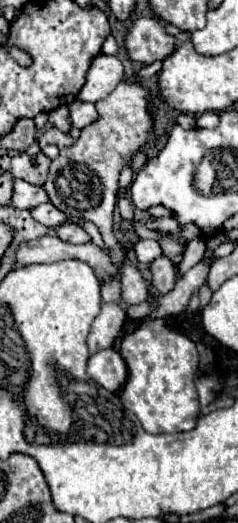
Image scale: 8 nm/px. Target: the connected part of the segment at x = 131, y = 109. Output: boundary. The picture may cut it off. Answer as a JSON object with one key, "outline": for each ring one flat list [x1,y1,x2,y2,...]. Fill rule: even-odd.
{"outline":[[120,82,112,94,96,102,100,120,82,128,80,138,74,146,62,148,60,156,52,160,50,174,44,184,50,202,64,212,68,218,84,218,98,226,108,254,112,260,120,260,120,282,122,282,122,302,124,304,142,304,148,298,146,280,140,276,136,266,128,256,120,256,120,244,114,238,112,230,112,212,118,196,118,176,124,164,130,162,132,154,140,150,152,134,152,118,148,114,148,92,138,82,128,84]]}

